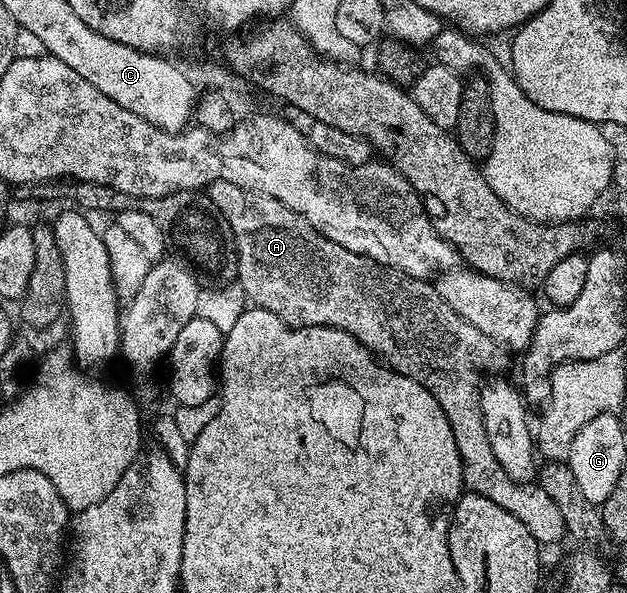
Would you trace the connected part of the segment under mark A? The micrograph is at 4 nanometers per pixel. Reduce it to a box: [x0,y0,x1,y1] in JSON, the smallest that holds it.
[209,181,569,545]

